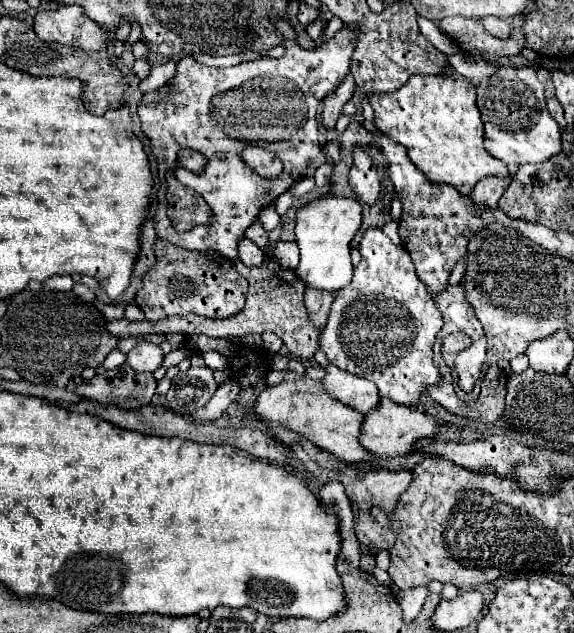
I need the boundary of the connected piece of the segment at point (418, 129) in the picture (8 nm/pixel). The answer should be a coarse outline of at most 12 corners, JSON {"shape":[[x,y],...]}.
{"shape":[[414,75],[374,93],[374,125],[470,195],[508,167],[482,145],[476,87]]}

